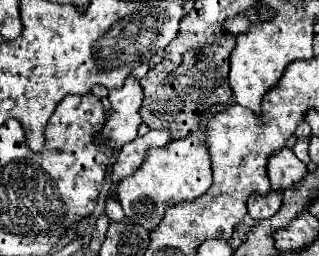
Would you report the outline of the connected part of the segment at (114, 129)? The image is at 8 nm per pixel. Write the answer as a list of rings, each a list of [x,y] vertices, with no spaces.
[[[129,74],[121,88],[109,90],[109,102],[111,112],[103,126],[101,138],[109,138],[113,148],[121,148],[137,138],[137,128],[141,126],[139,108],[143,104],[143,88],[139,80]]]

